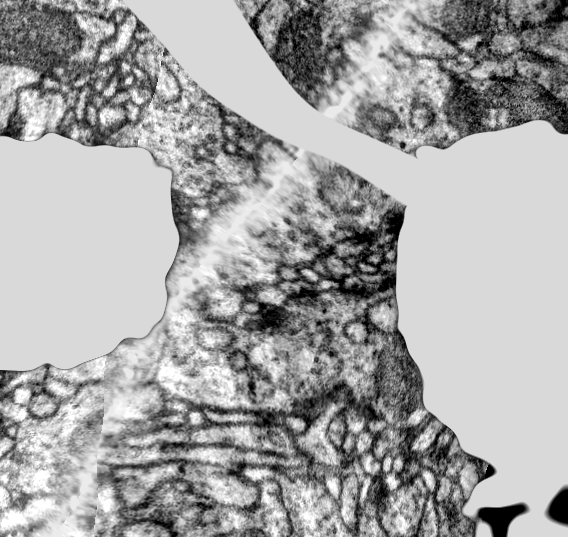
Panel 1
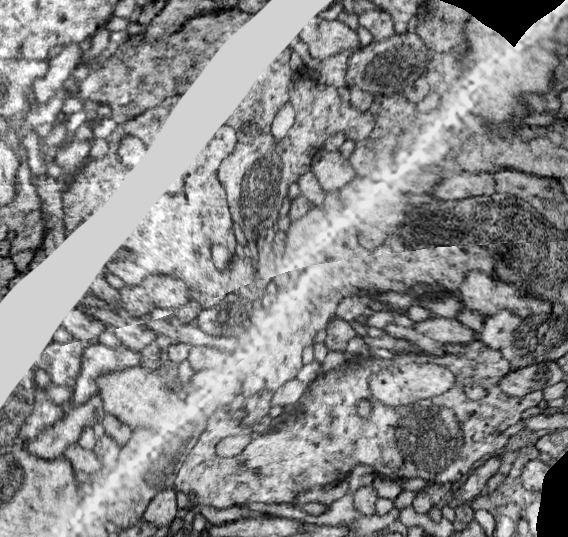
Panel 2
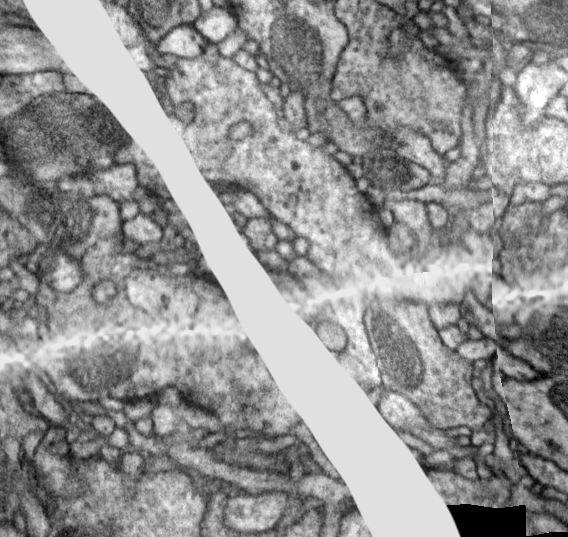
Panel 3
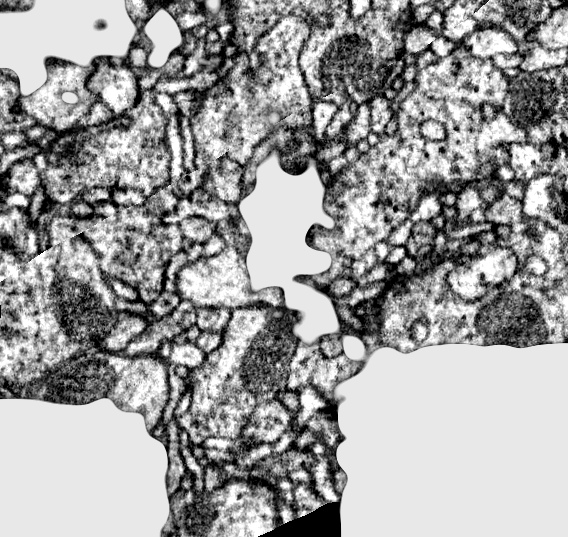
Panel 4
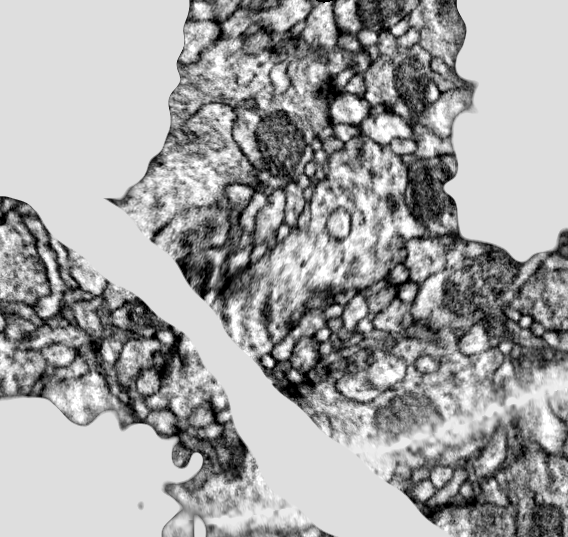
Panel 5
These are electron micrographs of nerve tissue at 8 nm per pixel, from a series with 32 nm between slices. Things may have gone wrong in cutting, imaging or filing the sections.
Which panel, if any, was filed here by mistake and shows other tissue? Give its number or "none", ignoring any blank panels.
none

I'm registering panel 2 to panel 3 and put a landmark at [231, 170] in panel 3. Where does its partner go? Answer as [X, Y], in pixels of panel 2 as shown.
[361, 277]

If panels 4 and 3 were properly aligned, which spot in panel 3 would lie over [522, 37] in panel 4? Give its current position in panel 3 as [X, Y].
[154, 37]

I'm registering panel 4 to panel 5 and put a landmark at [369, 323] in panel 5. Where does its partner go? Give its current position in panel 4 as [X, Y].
[482, 216]

